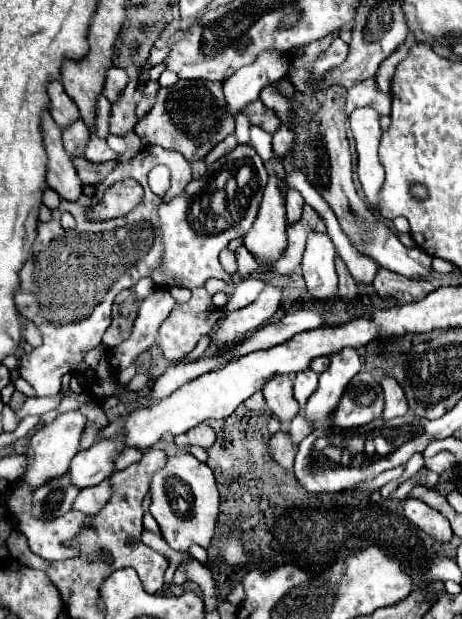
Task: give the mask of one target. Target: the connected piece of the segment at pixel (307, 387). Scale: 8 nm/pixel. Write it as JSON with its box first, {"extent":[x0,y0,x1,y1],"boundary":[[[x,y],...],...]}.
{"extent":[293,369,319,407],"boundary":[[[311,369],[301,371],[301,373],[295,377],[295,387],[293,387],[293,391],[295,391],[295,399],[299,401],[301,407],[303,407],[305,401],[313,395],[313,391],[317,389],[317,383],[319,383],[319,375],[317,375],[315,371],[311,371]]]}

